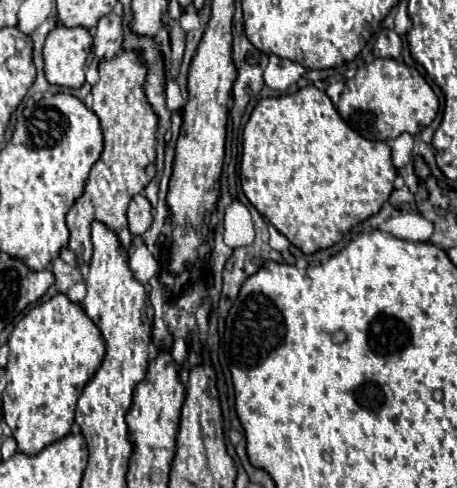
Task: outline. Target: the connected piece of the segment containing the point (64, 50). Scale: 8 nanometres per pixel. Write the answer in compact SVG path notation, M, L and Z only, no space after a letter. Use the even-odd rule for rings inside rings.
M57 25L43 45L45 75L53 85L79 89L85 83L85 69L91 63L93 37L85 27Z

